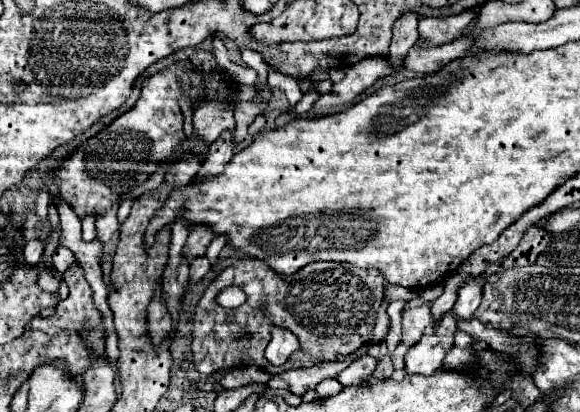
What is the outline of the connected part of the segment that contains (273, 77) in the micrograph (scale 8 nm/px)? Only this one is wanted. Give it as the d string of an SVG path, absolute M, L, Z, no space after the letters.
M268 66L267 82L271 88L278 88L284 91L290 103L291 110L294 111L297 103L303 97L303 93L298 85L298 80L293 79L292 77L287 77L286 75L275 71L273 67Z

